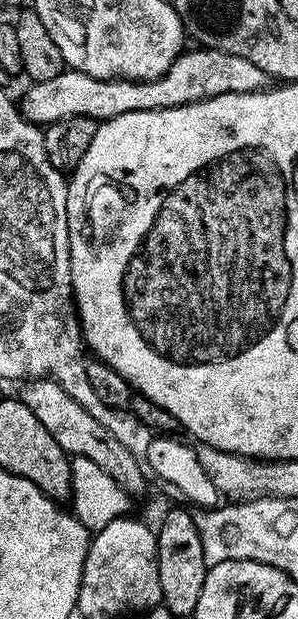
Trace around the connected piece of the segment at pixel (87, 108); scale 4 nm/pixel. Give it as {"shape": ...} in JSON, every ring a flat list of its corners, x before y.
{"shape":[[215,47,183,50,164,74,155,79,97,79,83,71,63,69,52,81,31,82,20,99,20,110,29,123,45,125,64,117,92,117,105,121,124,113,172,109,189,103,199,103,228,93,265,91,268,76,264,69,252,65,239,55,218,51]]}

